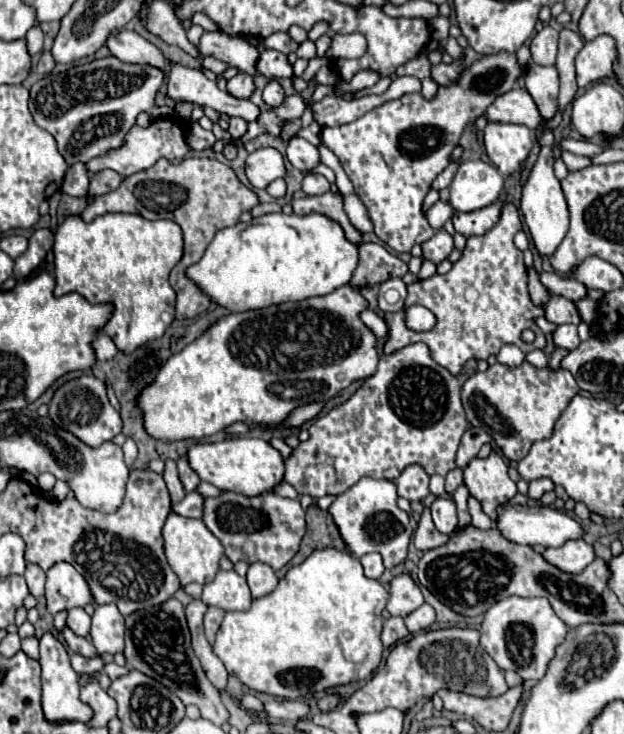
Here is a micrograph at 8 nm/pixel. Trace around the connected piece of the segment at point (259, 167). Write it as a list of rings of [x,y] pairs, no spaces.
[[[261,147],[247,157],[247,179],[255,189],[265,189],[271,181],[285,177],[283,155],[275,147]]]

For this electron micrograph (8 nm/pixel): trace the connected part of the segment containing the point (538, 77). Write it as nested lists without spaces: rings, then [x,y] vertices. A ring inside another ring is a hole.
[[[529,63],[523,71],[525,87],[537,103],[543,121],[551,119],[557,111],[557,93],[559,93],[559,77],[555,67],[543,67],[537,63]]]

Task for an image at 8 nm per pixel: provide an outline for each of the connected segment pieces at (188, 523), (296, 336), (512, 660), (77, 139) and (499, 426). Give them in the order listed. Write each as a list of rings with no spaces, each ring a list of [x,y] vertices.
[[[171,513],[163,527],[163,541],[165,541],[163,547],[165,547],[167,561],[169,561],[171,569],[177,573],[181,587],[185,587],[189,583],[205,585],[205,583],[213,581],[215,573],[219,571],[219,559],[223,555],[223,545],[205,527],[205,523],[201,519],[185,519],[185,517]]]
[[[343,285],[323,297],[225,315],[195,343],[171,355],[155,381],[137,395],[135,405],[143,411],[145,431],[159,441],[201,439],[237,421],[247,425],[281,423],[299,405],[333,399],[355,379],[367,379],[377,369],[377,337],[359,321],[363,309],[367,309],[367,301],[361,293]]]
[[[507,597],[495,603],[481,623],[481,647],[495,659],[499,669],[515,671],[525,681],[539,681],[545,675],[549,659],[555,655],[555,647],[565,639],[567,625],[553,613],[551,605],[543,597]]]
[[[95,59],[85,65],[67,69],[65,73],[51,73],[31,87],[29,109],[35,123],[51,133],[57,149],[67,165],[77,161],[87,163],[93,157],[105,155],[123,145],[127,131],[135,125],[139,113],[147,111],[155,117],[173,117],[171,107],[159,107],[155,93],[163,83],[163,73],[149,65],[131,65],[115,59]]]
[[[523,361],[523,365],[513,369],[513,383],[509,385],[505,383],[505,373],[507,367],[501,363],[495,363],[485,373],[477,371],[465,381],[461,401],[467,421],[473,427],[487,431],[507,459],[519,461],[529,453],[535,441],[551,437],[557,417],[581,389],[567,369],[537,369]]]

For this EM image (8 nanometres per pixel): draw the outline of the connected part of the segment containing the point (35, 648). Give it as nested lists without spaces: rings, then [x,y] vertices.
[[[25,637],[25,639],[21,641],[21,645],[23,645],[23,651],[25,651],[31,659],[37,659],[37,657],[39,657],[39,639],[37,639],[37,637]]]

